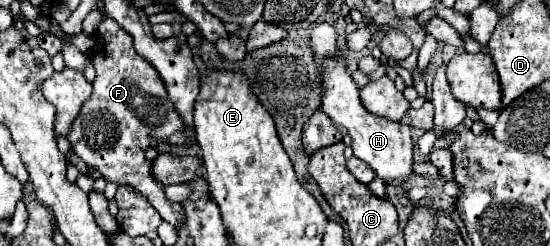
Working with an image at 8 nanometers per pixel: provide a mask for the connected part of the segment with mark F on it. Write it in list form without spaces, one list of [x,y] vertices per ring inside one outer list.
[[[106,18],[96,32],[96,46],[92,50],[92,64],[96,68],[96,78],[94,78],[94,92],[92,96],[84,102],[84,108],[80,110],[80,116],[76,116],[76,120],[72,122],[72,128],[68,132],[68,142],[72,146],[72,150],[88,164],[94,166],[102,172],[102,176],[106,178],[106,182],[118,182],[118,184],[130,184],[134,186],[138,192],[142,192],[152,206],[158,210],[158,214],[170,222],[176,230],[180,230],[184,226],[184,208],[180,202],[172,202],[166,192],[164,192],[164,184],[160,184],[154,176],[152,176],[152,160],[148,160],[144,154],[152,144],[164,142],[168,140],[168,136],[174,134],[186,134],[186,124],[180,118],[180,114],[176,112],[172,100],[168,100],[168,92],[164,88],[164,82],[160,80],[160,74],[156,72],[156,68],[152,68],[148,64],[148,60],[144,60],[142,56],[138,56],[138,52],[132,46],[132,36],[128,36],[128,32],[124,32],[120,28],[120,24],[116,24],[112,18]]]

